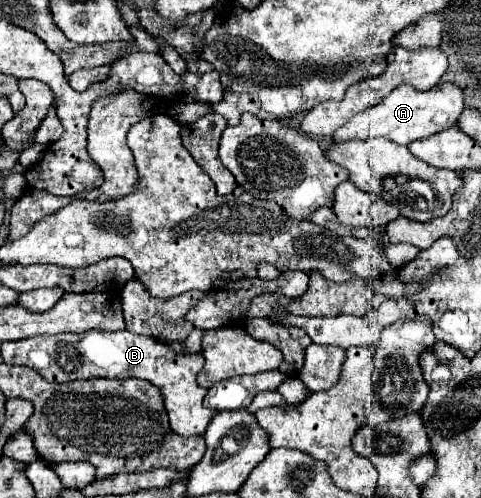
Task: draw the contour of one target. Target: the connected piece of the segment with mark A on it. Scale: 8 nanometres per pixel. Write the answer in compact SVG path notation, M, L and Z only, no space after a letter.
M439 83L429 91L415 91L411 85L399 85L395 91L391 91L391 95L387 95L375 107L353 115L343 127L335 131L331 141L341 143L341 141L355 141L355 139L383 137L383 139L391 139L397 145L409 145L415 139L423 139L427 135L445 131L451 125L455 125L463 109L465 105L463 105L461 87L453 83Z

